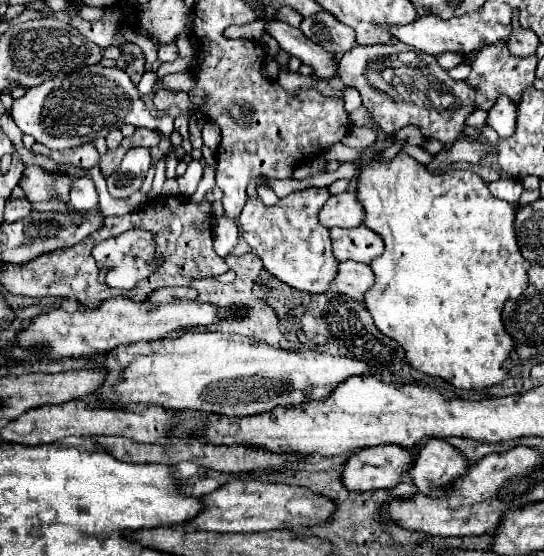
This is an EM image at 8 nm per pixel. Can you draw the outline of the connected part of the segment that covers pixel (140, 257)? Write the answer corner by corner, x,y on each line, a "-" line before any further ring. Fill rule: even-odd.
127,230
115,238
103,240
101,244
97,244
93,248
93,258
97,262
97,266
101,270
105,270
107,274
107,284
119,290
131,290
135,288
135,284
143,278
147,278
157,264
161,264
161,260
153,258
153,234
149,234
147,230
-
133,232
133,236
131,236
-
133,246
133,248
131,248

